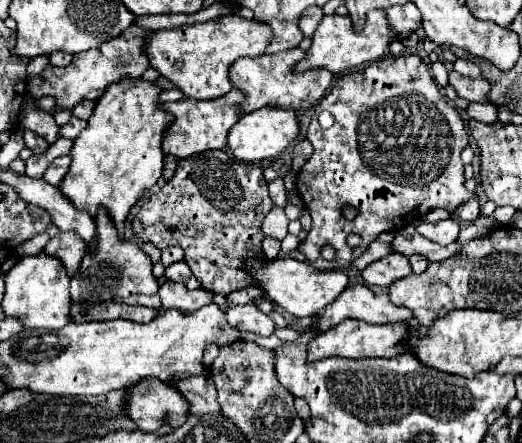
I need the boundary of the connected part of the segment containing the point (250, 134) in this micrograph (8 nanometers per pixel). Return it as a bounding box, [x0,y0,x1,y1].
[227,109,299,163]

